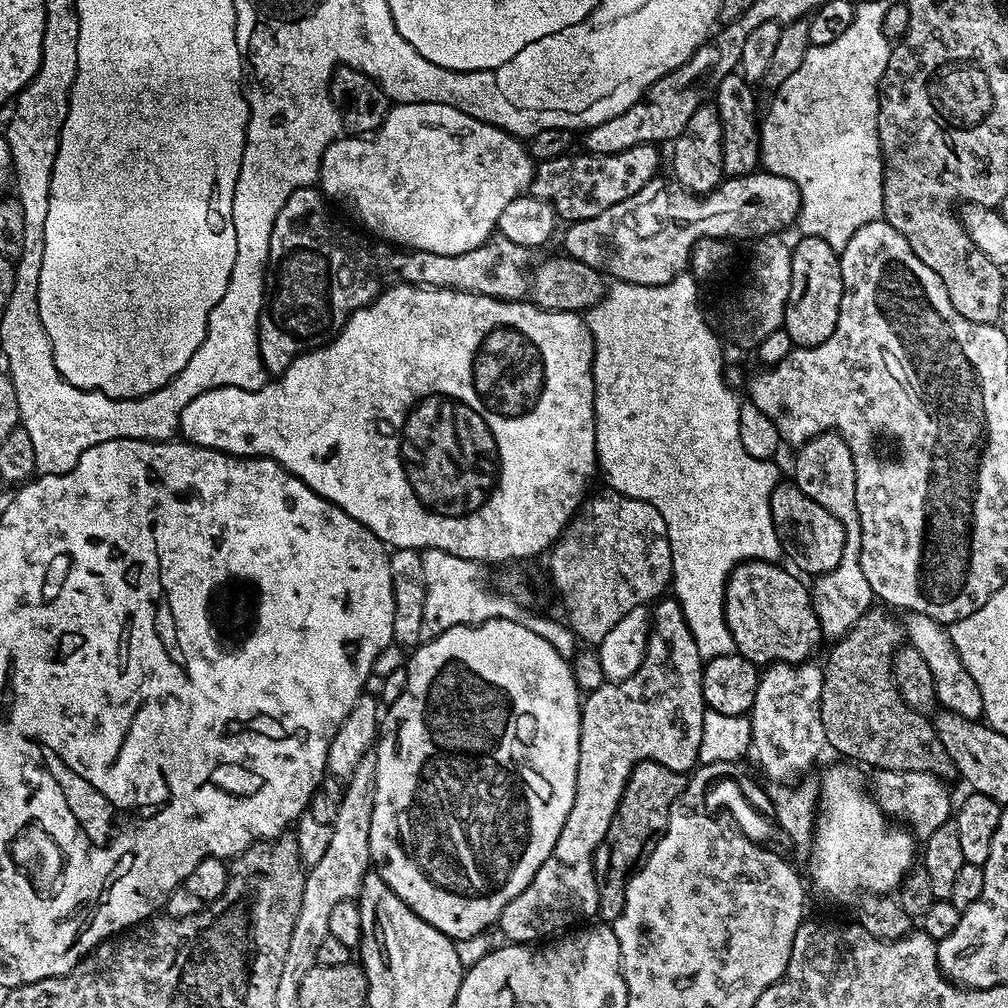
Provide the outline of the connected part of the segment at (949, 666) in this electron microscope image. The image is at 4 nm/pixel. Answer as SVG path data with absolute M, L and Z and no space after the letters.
M917 612L907 613L903 617L902 628L906 633L907 643L915 646L922 654L922 658L926 658L926 663L930 666L930 674L934 674L939 707L954 714L962 714L962 718L967 720L979 721L984 715L982 690L978 690L974 678L966 674L966 666L962 666L962 660L958 658L954 650L954 642L949 629L934 618Z

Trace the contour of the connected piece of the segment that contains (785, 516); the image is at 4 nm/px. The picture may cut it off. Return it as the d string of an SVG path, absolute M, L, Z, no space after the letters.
M795 482L777 484L770 494L770 514L772 525L780 536L781 553L785 557L789 556L801 573L809 572L809 577L815 578L823 572L829 572L838 564L842 558L842 546L846 546L842 522L838 522L838 518L834 518L830 510L822 510L822 506L814 502L814 498L806 498L806 494L798 490Z

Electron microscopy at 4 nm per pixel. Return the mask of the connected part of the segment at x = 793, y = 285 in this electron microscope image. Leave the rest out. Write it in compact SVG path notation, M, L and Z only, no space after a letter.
M800 236L792 248L792 273L790 274L790 298L784 311L783 330L792 339L793 345L816 348L830 334L838 322L842 306L844 283L837 249L830 247L817 236Z

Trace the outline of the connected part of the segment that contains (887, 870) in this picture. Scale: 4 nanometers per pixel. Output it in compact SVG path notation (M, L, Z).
M848 762L840 763L844 764L832 765L825 770L824 777L819 777L818 780L818 813L810 849L812 884L826 899L833 900L836 904L844 904L852 899L855 901L861 894L895 893L903 882L904 875L914 866L915 860L912 859L915 856L917 859L918 848L914 837L911 831L890 822L889 817L884 815L866 787L866 780L860 777L861 769Z

